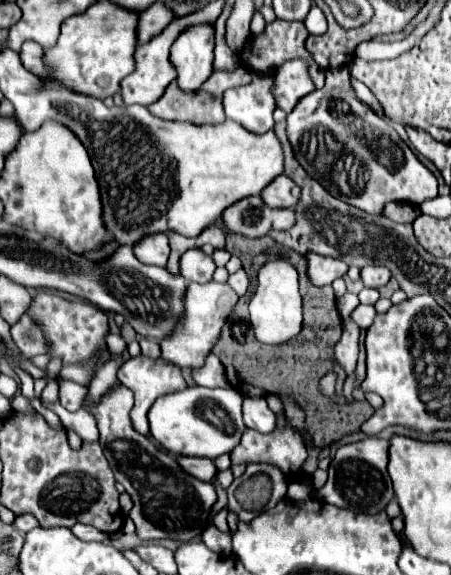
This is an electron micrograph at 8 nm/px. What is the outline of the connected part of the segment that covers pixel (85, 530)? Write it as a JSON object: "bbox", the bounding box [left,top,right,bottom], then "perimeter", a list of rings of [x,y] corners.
{"bbox":[72,524,108,542],"perimeter":[[[76,524],[76,526],[72,528],[72,532],[74,532],[80,540],[84,540],[84,542],[92,542],[92,540],[96,540],[96,542],[108,542],[108,536],[106,536],[104,532],[96,530],[94,526],[88,526],[88,524]]]}

